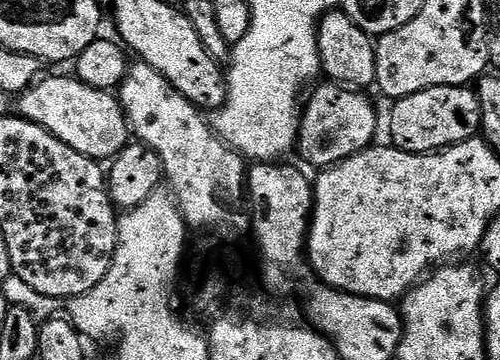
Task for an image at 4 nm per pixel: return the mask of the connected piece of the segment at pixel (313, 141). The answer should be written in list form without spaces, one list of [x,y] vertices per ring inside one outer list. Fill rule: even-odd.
[[[338,83],[316,84],[311,98],[306,98],[299,118],[299,140],[297,153],[300,153],[311,165],[330,167],[340,165],[345,159],[372,148],[375,128],[379,121],[375,118],[375,109],[363,91],[344,87]]]

